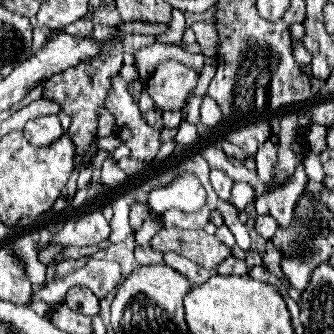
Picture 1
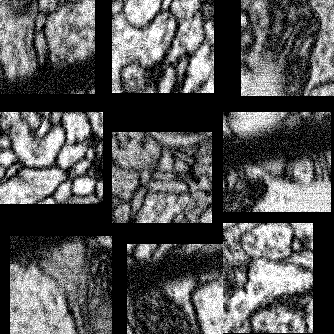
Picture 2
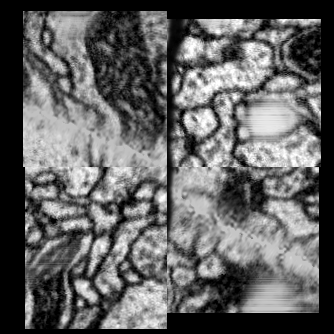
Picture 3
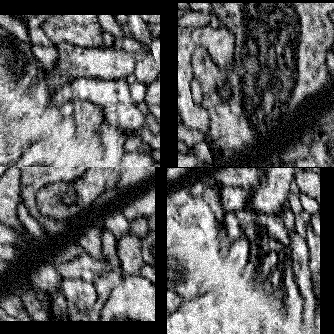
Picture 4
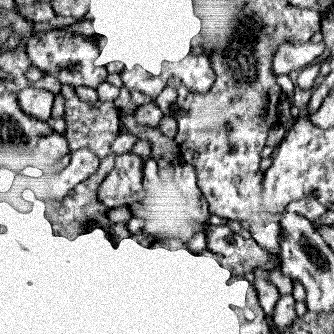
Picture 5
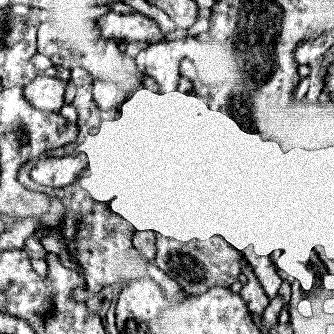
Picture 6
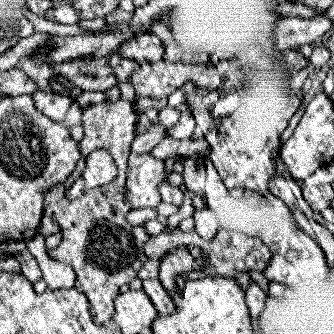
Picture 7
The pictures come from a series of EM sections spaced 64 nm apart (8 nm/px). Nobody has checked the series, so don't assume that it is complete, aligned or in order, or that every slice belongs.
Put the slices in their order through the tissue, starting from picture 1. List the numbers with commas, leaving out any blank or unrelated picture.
1, 2, 4, 3, 6, 5, 7

